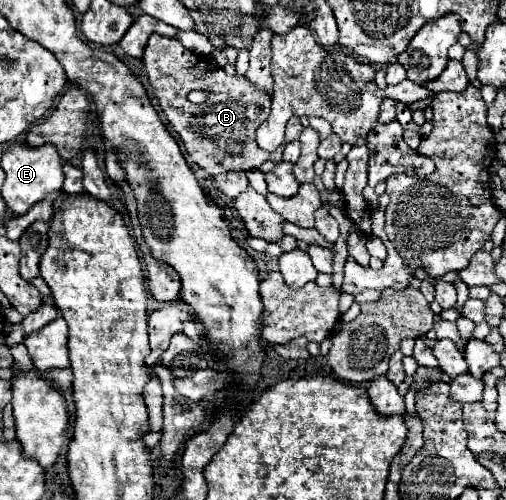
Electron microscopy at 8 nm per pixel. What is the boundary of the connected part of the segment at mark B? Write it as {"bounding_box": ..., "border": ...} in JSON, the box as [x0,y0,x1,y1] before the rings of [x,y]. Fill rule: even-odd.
{"bounding_box":[142,33,284,175],"border":[[[152,33],[142,57],[148,81],[154,95],[166,113],[170,125],[180,135],[192,161],[210,175],[226,171],[252,171],[264,161],[282,161],[284,147],[264,151],[258,147],[254,133],[270,113],[270,97],[264,89],[252,85],[246,75],[228,75],[216,67],[210,57],[186,49],[178,39],[168,39]],[[200,89],[208,95],[206,103],[194,105],[188,101],[188,91]]]}

